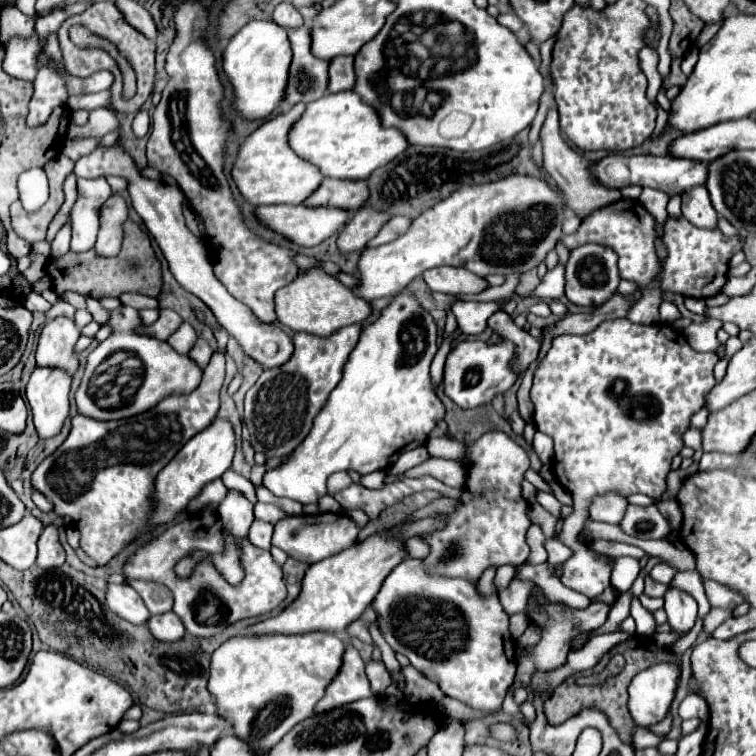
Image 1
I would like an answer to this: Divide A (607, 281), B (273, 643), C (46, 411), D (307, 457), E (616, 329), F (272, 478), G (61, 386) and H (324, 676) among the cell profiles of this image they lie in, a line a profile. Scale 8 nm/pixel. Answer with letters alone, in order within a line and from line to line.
A
B H
C G
D F
E

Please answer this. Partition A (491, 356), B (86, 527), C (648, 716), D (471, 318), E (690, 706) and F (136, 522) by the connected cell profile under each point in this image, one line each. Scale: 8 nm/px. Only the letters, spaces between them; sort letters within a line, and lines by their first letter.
A
B F
C
D
E

